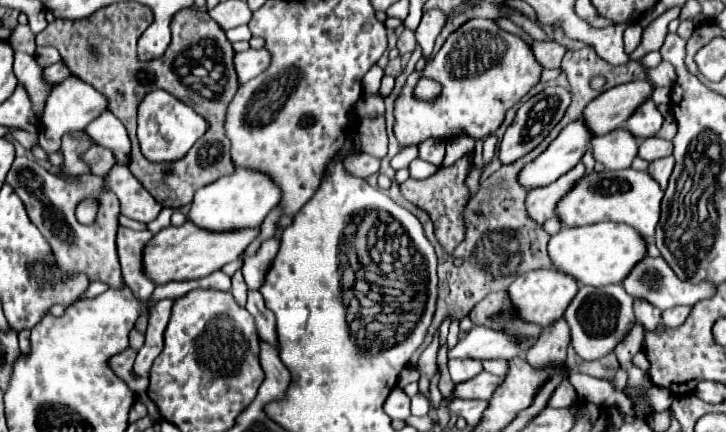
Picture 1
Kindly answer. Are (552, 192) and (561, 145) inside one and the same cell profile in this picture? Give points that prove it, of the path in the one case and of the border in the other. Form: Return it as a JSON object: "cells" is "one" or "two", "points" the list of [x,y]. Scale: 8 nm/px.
{"cells":"two","points":[[529,191],[555,182],[581,161]]}

